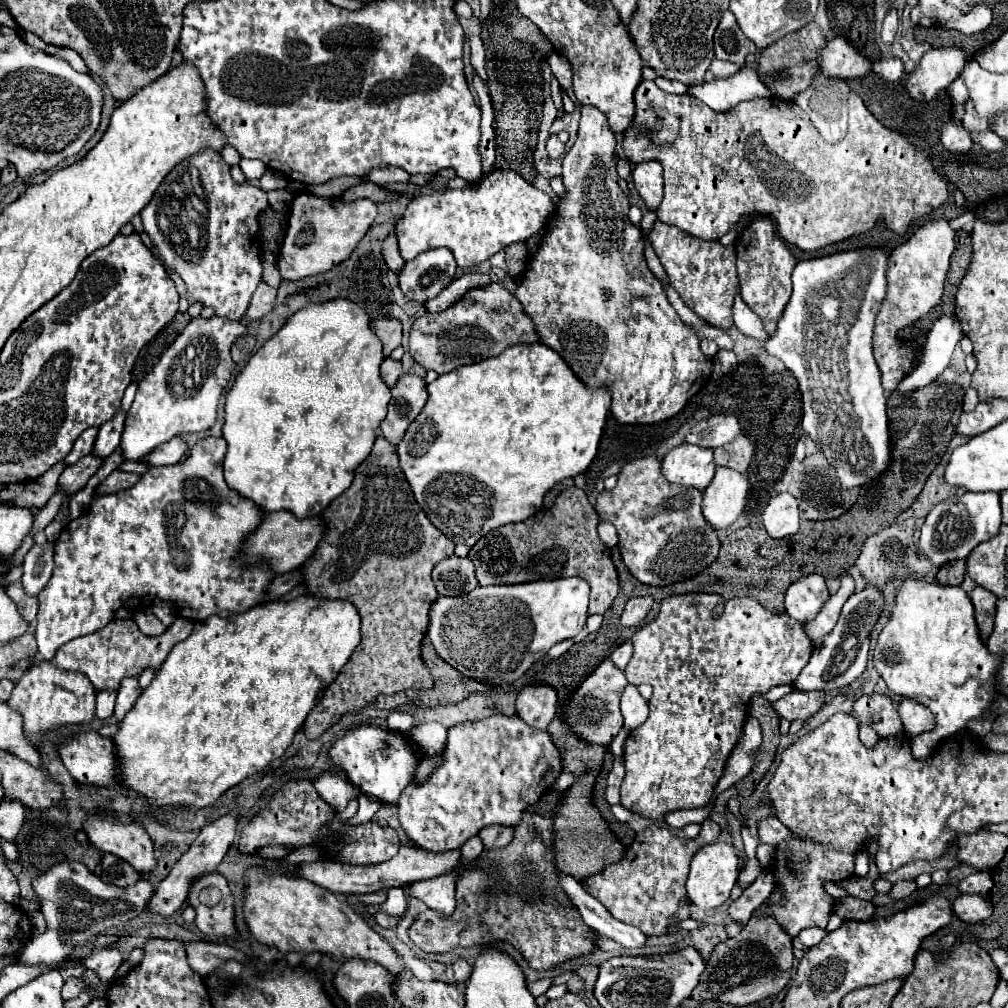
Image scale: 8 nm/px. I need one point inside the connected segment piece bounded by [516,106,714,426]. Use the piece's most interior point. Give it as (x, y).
(594, 301)

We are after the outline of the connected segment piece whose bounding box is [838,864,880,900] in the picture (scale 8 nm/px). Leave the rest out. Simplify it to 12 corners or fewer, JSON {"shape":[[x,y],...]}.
{"shape":[[876,864],[864,877],[853,875],[838,883],[851,896],[874,900],[874,882],[880,878]]}

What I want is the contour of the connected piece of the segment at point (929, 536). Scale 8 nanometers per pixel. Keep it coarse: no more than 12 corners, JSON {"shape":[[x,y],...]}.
{"shape":[[1000,494],[936,504],[920,548],[932,564],[966,558],[1000,530]]}

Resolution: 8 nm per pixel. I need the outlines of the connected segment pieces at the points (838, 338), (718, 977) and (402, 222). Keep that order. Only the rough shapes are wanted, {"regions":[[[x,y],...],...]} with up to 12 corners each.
{"regions":[[[888,252],[802,260],[764,344],[842,488],[890,464]],[[772,916],[718,944],[690,998],[732,1006],[784,990],[792,938]],[[512,170],[414,196],[400,256],[458,268],[528,240],[554,202]]]}

